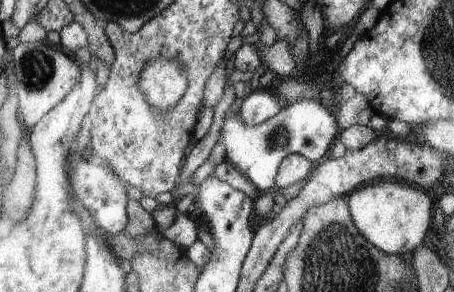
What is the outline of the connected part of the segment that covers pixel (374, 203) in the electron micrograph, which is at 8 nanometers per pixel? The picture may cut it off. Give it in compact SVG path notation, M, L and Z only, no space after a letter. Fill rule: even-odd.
M402 181L374 183L364 189L356 189L354 193L346 195L346 199L354 227L362 233L362 237L366 237L378 251L386 255L402 257L406 253L412 253L430 227L432 203L424 195L424 189L412 187L408 183Z

